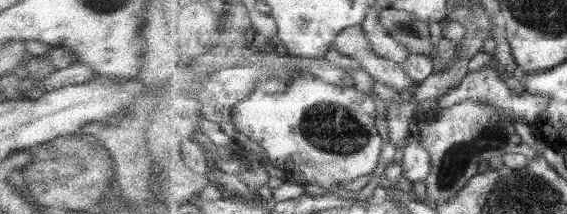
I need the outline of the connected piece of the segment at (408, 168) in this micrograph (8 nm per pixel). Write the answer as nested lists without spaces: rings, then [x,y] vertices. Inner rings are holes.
[[[410,136],[406,140],[403,149],[403,159],[401,160],[403,177],[410,182],[425,181],[432,171],[432,159],[430,153],[421,144],[420,138]]]

